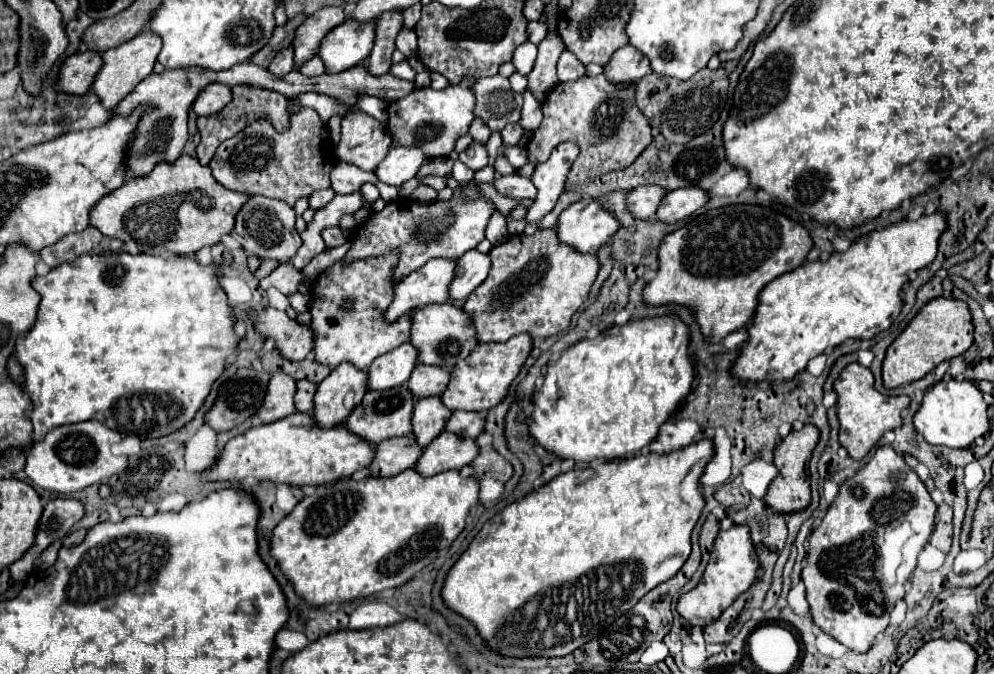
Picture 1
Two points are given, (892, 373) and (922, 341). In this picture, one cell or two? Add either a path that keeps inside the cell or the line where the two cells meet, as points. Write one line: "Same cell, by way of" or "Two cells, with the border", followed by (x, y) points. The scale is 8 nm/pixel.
Same cell, by way of (889, 364)

